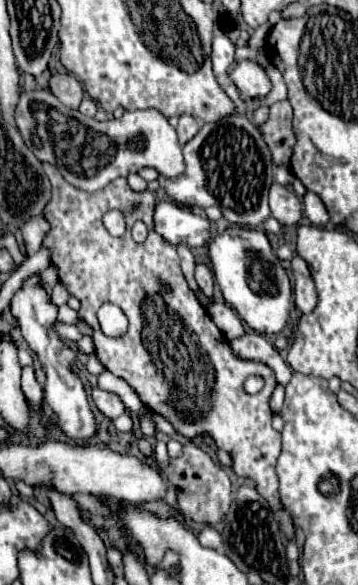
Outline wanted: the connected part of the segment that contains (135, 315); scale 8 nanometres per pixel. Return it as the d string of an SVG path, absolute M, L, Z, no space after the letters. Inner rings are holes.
M43 164L43 168L53 184L53 198L43 212L51 224L51 230L43 238L43 248L51 254L59 282L67 288L69 296L81 302L77 314L93 328L99 362L115 376L127 380L139 398L151 410L169 418L185 438L209 434L221 450L231 454L235 474L255 482L257 492L271 504L281 530L293 536L293 520L279 504L279 480L275 474L281 452L281 434L271 428L273 414L269 408L269 396L277 386L275 374L263 362L237 358L223 332L189 290L177 250L153 230L155 196L149 190L133 192L127 178L117 178L103 190L89 194L65 182L53 164ZM111 208L125 214L127 232L121 238L113 238L101 222L103 214ZM135 220L143 220L149 230L143 244L135 244L131 238ZM103 302L111 302L125 312L129 328L123 336L109 338L101 332L95 310ZM247 376L261 376L265 380L259 394L251 396L243 390Z

